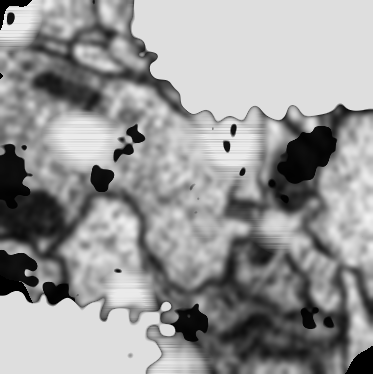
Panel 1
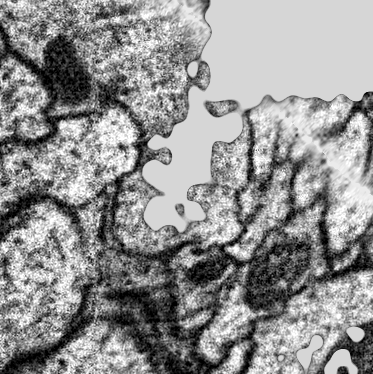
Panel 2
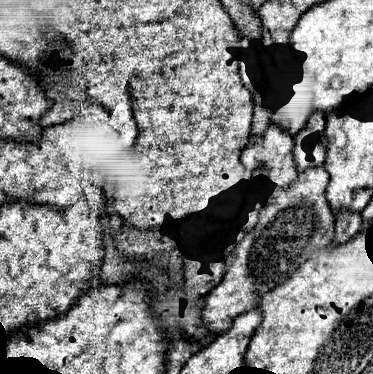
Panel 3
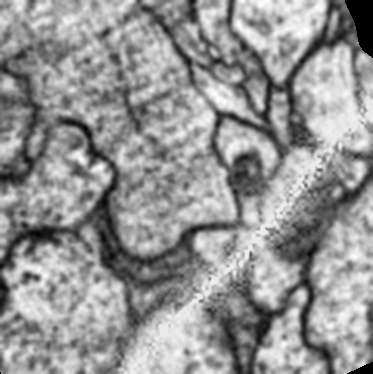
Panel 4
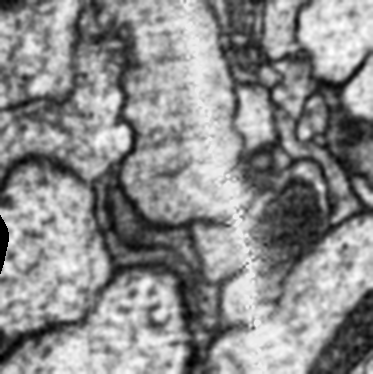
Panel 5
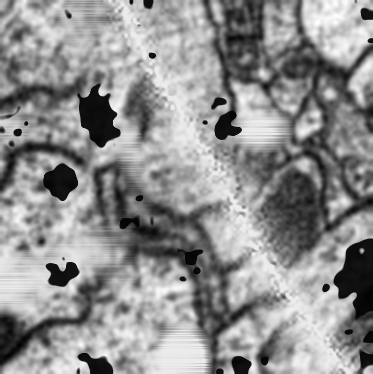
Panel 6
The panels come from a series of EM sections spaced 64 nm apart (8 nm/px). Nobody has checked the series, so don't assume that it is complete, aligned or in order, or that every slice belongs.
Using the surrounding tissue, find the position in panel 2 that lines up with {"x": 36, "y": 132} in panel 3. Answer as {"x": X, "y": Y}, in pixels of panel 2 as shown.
{"x": 50, "y": 122}

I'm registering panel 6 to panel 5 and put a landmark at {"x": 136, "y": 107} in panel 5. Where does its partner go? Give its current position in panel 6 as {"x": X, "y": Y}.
{"x": 141, "y": 105}

